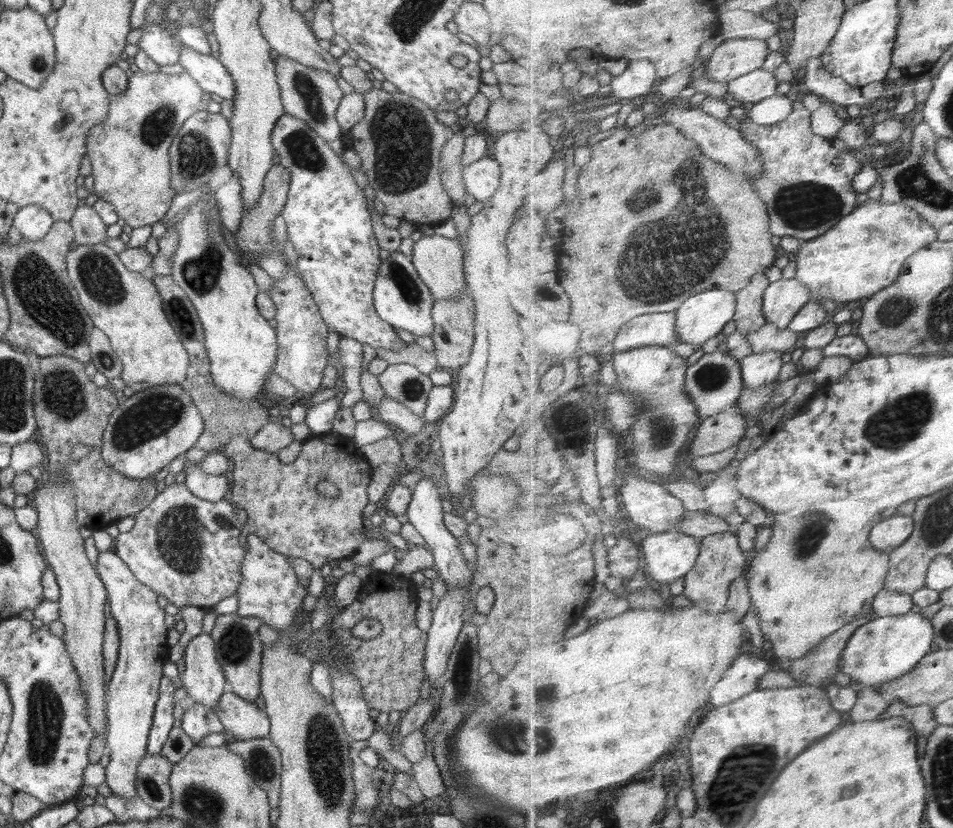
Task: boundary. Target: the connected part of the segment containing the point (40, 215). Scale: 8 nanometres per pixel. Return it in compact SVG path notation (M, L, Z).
M38 205L19 208L13 220L13 225L20 234L31 241L43 239L53 224L52 215L44 207Z

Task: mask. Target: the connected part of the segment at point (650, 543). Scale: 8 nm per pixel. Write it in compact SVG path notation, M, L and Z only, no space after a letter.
M684 531L652 533L643 542L646 575L652 583L672 583L690 574L701 554L699 537Z

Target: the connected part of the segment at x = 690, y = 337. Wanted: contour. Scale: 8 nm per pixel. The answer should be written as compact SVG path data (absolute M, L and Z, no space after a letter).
M726 289L696 293L677 310L680 339L701 346L706 344L735 320L738 303L737 293Z

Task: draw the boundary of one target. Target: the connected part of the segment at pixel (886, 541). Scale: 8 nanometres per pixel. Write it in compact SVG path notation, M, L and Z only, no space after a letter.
M896 512L878 522L880 526L872 532L872 544L882 552L893 553L903 546L914 534L916 524L914 516L900 516Z

